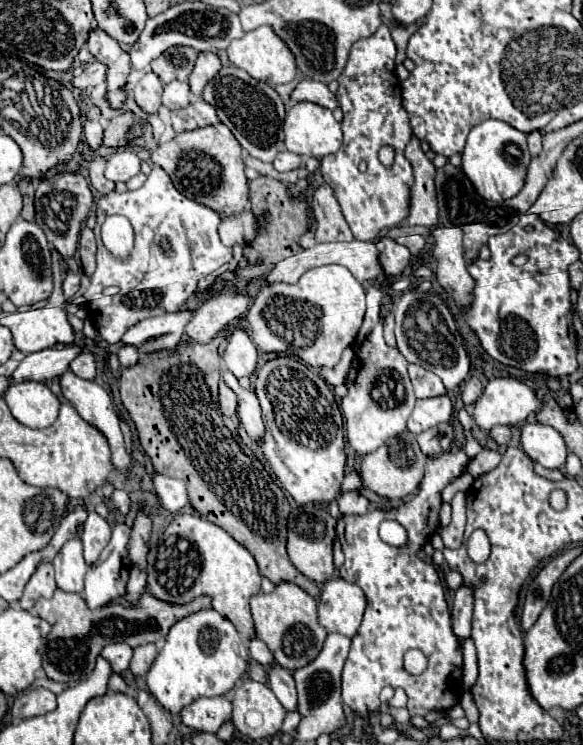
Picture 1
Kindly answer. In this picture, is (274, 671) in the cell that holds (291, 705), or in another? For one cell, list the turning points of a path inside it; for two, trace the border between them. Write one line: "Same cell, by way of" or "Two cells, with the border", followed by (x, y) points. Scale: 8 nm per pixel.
Same cell, by way of (283, 693)

